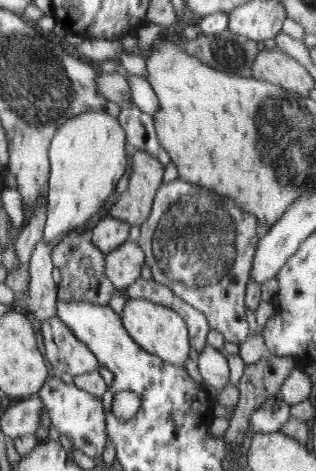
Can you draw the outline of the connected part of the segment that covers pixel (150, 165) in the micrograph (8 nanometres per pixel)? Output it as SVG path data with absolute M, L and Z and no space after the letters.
M133 151L131 162L133 169L127 190L116 195L107 215L132 226L141 226L152 212L164 164L145 151Z

